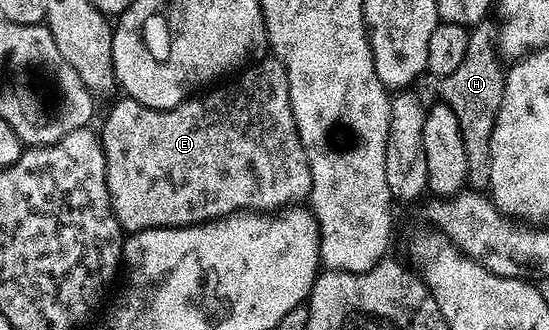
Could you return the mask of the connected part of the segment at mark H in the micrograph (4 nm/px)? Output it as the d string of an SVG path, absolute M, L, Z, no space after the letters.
M487 18L482 23L473 25L469 33L468 54L464 54L464 62L460 62L460 66L456 66L452 74L439 79L437 95L453 110L460 122L460 130L468 154L466 179L469 187L474 190L486 190L489 189L492 178L492 154L490 153L492 126L496 122L496 114L504 98L506 77L496 43L498 30L495 21Z

